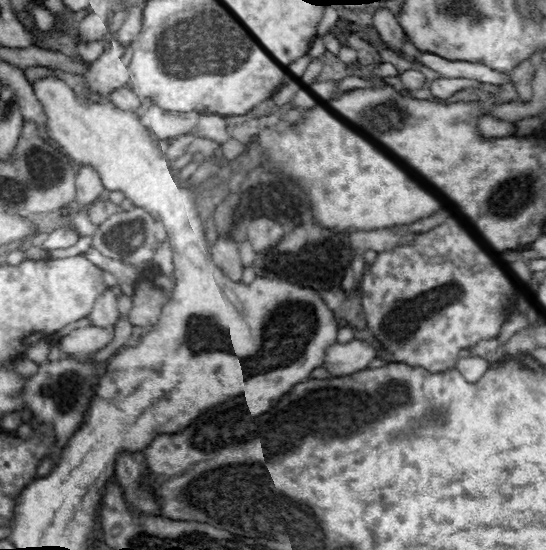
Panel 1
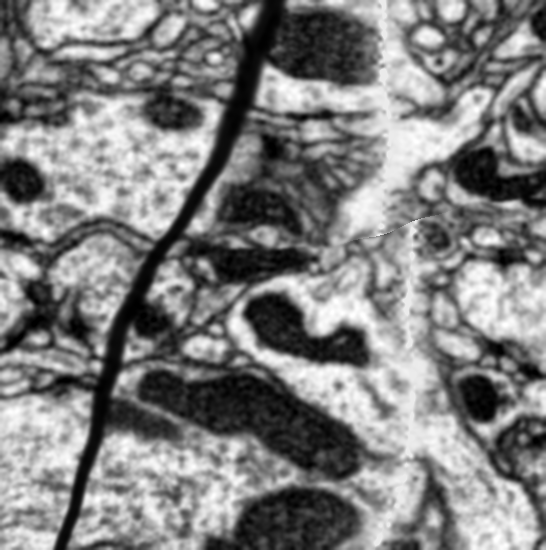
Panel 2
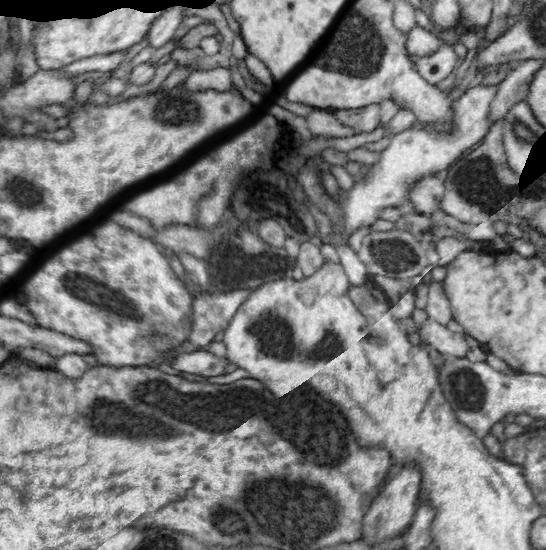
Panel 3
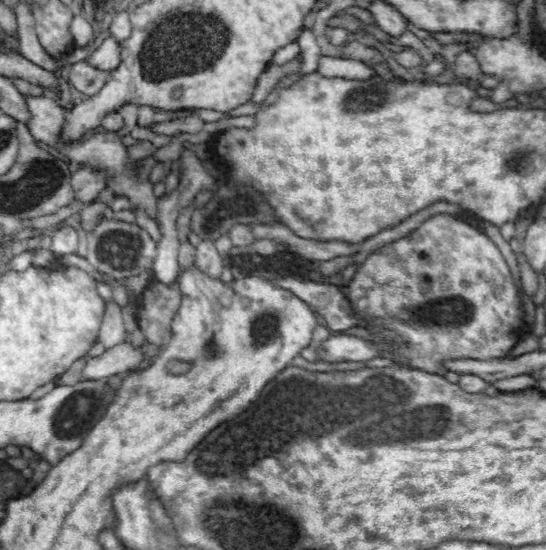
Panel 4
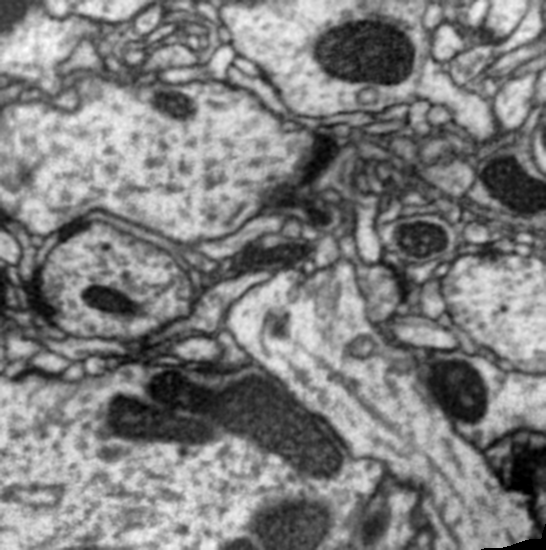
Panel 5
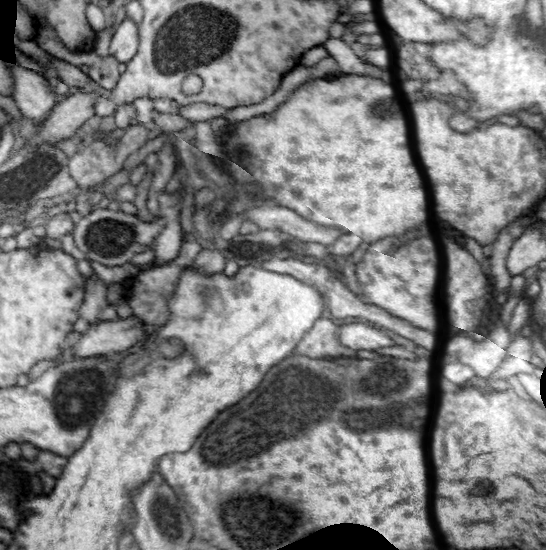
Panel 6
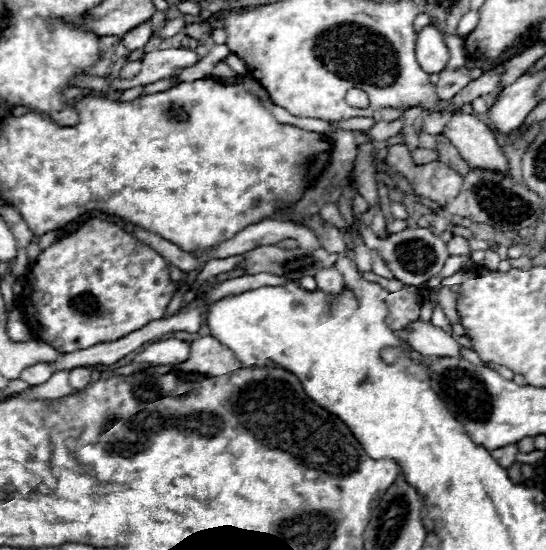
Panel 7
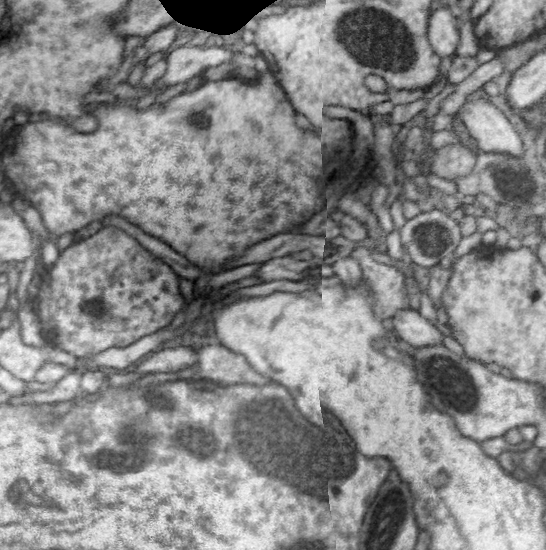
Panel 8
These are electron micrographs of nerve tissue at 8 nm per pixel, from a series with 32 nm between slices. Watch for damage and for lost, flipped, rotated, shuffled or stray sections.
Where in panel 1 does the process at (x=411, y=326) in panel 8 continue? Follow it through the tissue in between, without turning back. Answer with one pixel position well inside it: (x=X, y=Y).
(x=81, y=343)

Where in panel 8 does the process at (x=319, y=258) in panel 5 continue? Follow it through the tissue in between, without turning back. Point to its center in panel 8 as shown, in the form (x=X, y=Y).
(x=349, y=271)

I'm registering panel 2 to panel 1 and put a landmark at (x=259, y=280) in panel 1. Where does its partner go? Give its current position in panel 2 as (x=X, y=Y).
(x=302, y=270)

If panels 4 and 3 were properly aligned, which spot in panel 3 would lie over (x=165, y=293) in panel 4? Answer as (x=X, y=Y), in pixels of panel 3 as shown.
(x=362, y=291)

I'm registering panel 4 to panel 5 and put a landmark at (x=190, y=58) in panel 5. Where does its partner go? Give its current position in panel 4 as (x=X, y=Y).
(x=341, y=52)

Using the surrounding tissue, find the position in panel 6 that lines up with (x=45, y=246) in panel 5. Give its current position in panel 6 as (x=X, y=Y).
(x=480, y=255)

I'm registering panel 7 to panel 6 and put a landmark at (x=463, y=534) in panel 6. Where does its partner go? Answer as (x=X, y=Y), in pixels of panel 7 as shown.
(x=54, y=532)

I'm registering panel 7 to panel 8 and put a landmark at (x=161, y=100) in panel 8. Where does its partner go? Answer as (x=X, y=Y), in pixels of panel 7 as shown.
(x=141, y=98)

